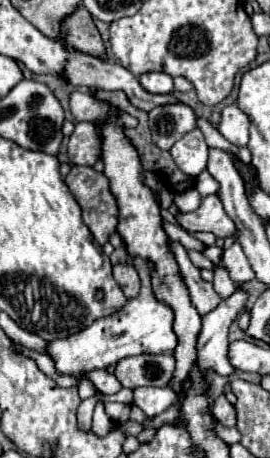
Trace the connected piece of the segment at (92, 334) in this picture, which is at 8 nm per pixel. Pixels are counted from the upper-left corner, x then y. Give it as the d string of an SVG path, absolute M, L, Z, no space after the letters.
M135 260L135 268L139 270L139 276L143 278L141 292L137 298L127 300L127 304L121 310L113 312L111 316L95 320L89 328L77 334L71 334L63 340L49 342L49 356L55 360L55 366L59 372L79 376L87 370L115 364L127 356L163 354L175 348L177 338L173 332L173 314L171 314L171 308L157 302L157 298L151 292L151 280L149 280L151 266L145 260Z

